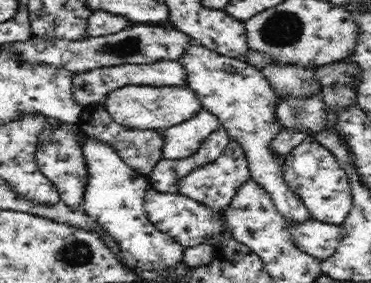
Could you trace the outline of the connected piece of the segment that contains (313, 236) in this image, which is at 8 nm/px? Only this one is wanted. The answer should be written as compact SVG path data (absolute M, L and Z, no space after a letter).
M311 220L306 225L292 226L299 248L317 259L327 259L339 246L342 231L339 231L338 225Z

